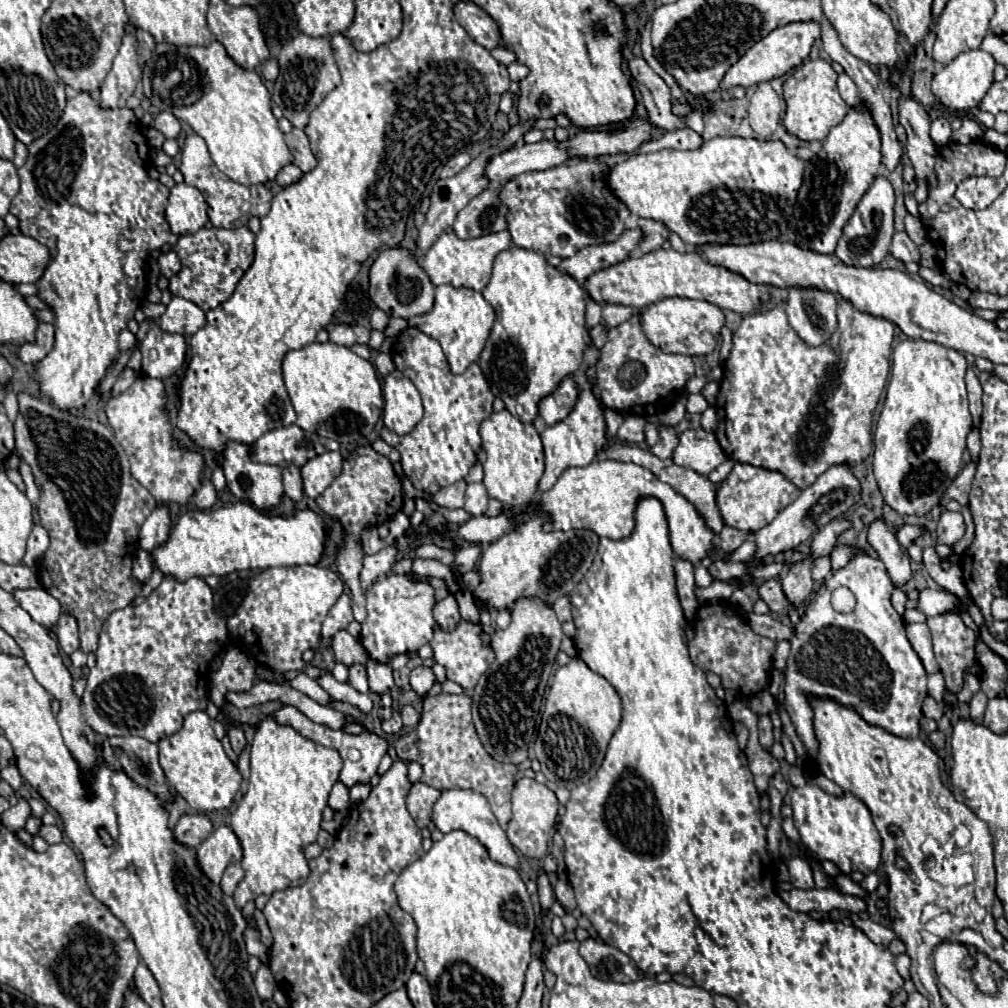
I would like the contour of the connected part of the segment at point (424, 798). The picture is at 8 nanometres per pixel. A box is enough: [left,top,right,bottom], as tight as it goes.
[407,783,439,827]

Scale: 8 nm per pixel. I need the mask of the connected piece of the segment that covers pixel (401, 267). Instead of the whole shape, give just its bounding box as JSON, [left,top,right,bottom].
[369,247,435,319]

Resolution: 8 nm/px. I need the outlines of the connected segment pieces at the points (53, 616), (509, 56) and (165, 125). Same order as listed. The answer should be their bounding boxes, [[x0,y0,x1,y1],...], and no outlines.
[[15,589,61,629],[491,47,517,65],[153,111,181,139]]

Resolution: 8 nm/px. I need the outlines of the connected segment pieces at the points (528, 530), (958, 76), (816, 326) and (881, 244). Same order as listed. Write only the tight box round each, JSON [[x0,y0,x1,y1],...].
[[473,513,599,611],[931,49,995,111],[785,287,837,345],[835,175,895,267]]

